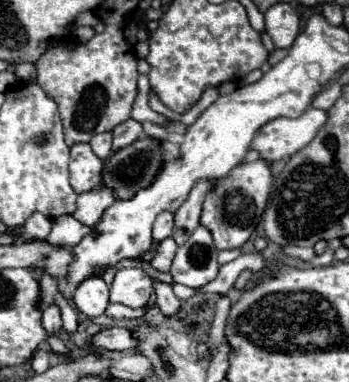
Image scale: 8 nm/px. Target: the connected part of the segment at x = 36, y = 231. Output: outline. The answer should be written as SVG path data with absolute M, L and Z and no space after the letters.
M34 213L24 225L22 225L22 233L18 237L18 241L28 241L32 237L38 237L38 239L46 239L48 233L52 229L52 221L40 213Z

